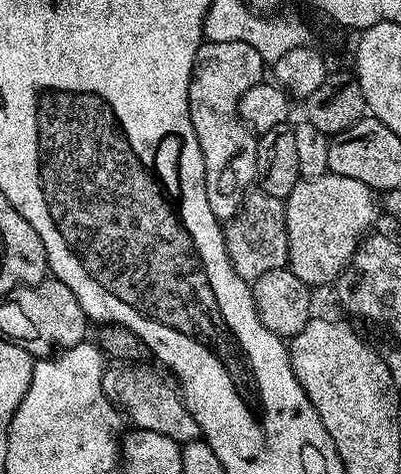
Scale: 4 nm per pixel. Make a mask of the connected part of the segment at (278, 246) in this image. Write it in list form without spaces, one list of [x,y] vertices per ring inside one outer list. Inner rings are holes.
[[[262,191],[248,192],[238,215],[226,222],[223,238],[233,267],[245,282],[253,283],[269,271],[288,268],[289,239],[285,223],[285,205],[280,198],[265,195]]]

